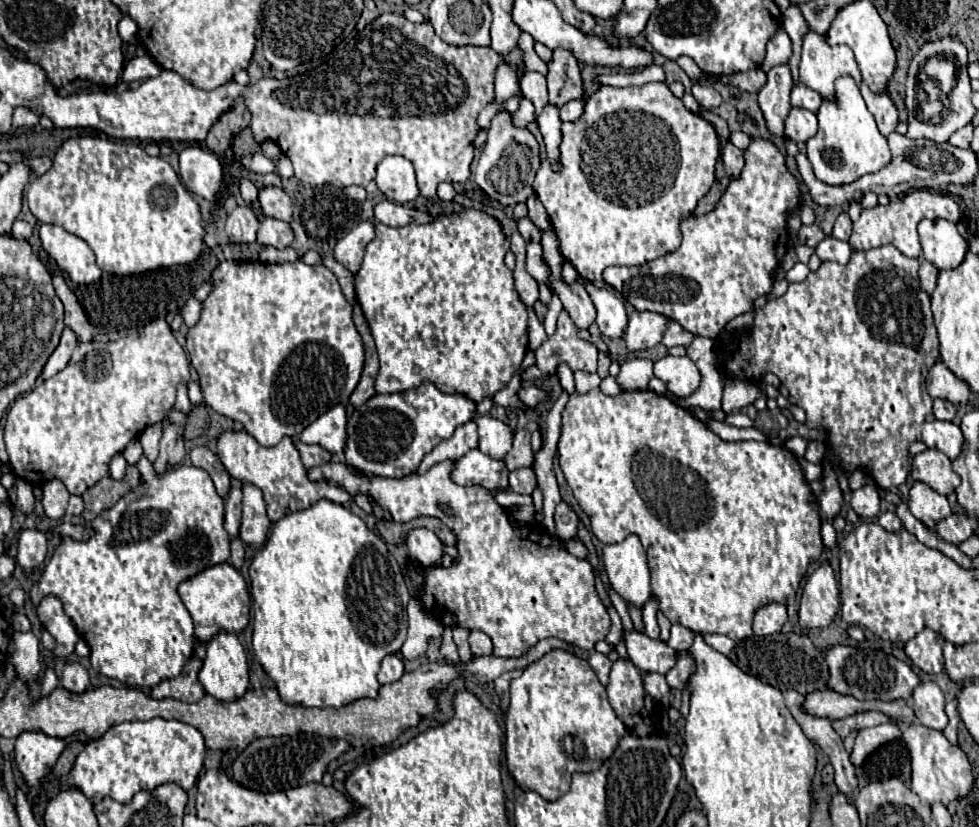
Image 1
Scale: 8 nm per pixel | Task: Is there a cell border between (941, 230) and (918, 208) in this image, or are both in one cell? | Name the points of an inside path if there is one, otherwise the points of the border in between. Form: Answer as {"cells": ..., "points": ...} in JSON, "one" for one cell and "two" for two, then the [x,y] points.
{"cells":"two","points":[[921,260],[922,246],[918,235],[918,225],[925,218],[940,218],[943,220],[948,220],[949,222],[957,223]]}

